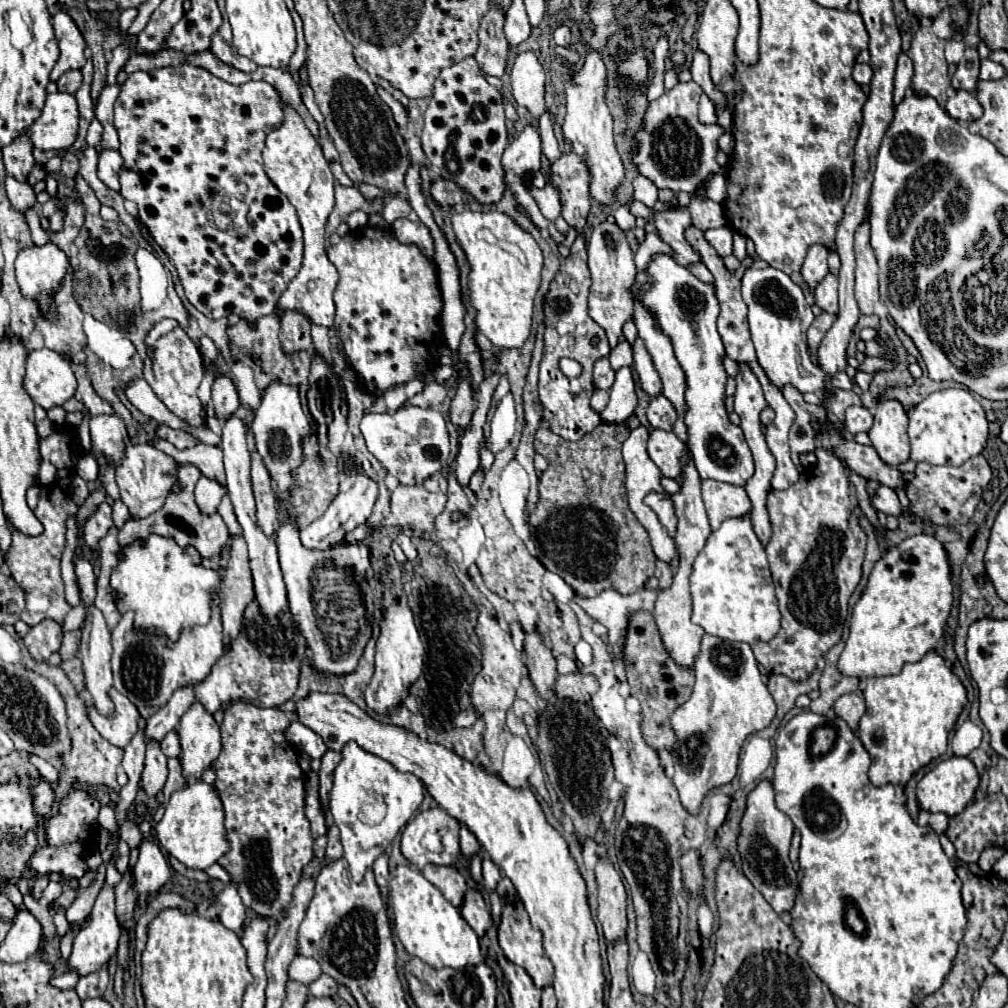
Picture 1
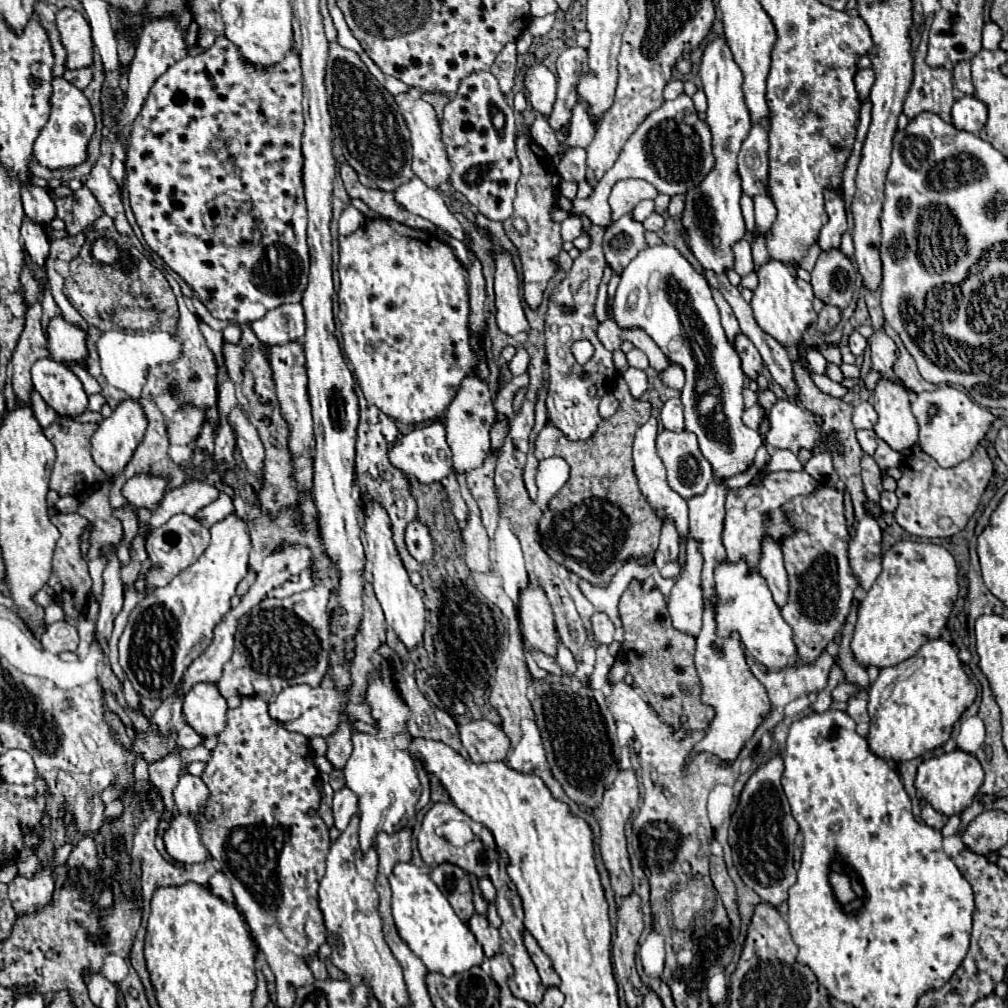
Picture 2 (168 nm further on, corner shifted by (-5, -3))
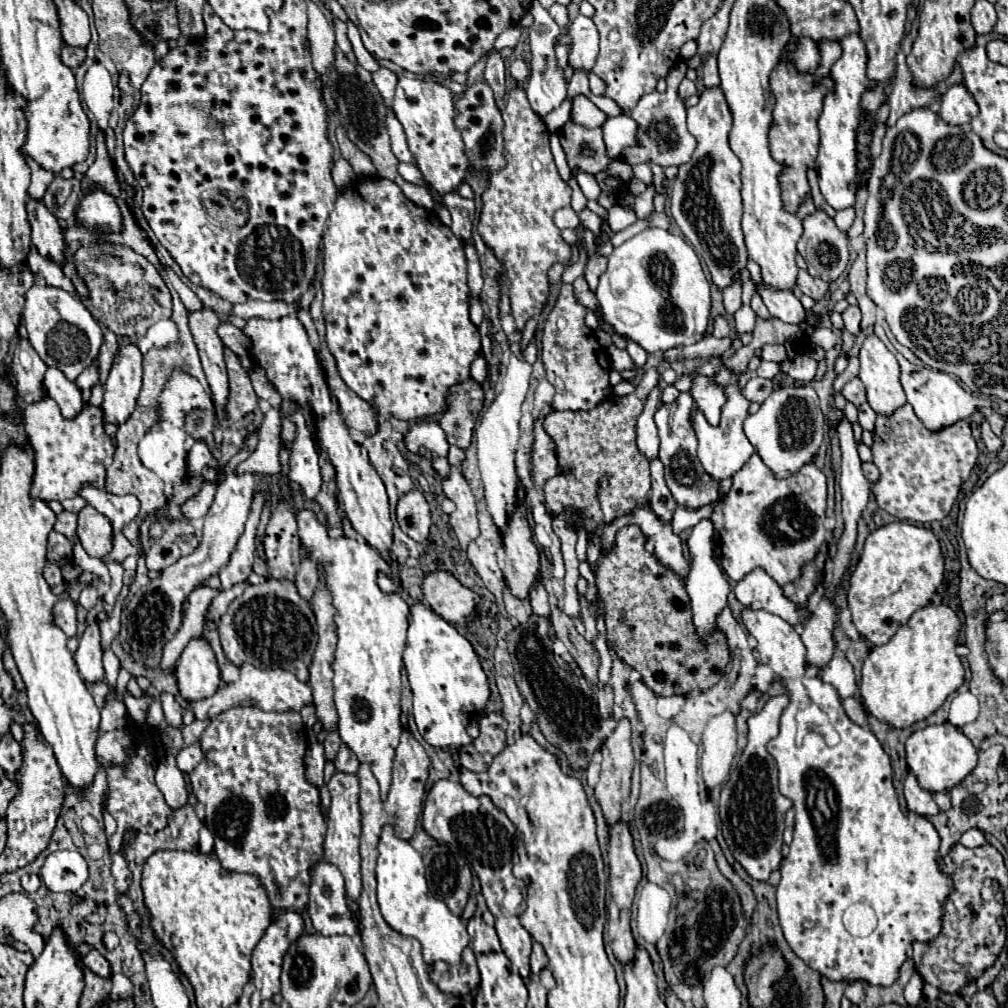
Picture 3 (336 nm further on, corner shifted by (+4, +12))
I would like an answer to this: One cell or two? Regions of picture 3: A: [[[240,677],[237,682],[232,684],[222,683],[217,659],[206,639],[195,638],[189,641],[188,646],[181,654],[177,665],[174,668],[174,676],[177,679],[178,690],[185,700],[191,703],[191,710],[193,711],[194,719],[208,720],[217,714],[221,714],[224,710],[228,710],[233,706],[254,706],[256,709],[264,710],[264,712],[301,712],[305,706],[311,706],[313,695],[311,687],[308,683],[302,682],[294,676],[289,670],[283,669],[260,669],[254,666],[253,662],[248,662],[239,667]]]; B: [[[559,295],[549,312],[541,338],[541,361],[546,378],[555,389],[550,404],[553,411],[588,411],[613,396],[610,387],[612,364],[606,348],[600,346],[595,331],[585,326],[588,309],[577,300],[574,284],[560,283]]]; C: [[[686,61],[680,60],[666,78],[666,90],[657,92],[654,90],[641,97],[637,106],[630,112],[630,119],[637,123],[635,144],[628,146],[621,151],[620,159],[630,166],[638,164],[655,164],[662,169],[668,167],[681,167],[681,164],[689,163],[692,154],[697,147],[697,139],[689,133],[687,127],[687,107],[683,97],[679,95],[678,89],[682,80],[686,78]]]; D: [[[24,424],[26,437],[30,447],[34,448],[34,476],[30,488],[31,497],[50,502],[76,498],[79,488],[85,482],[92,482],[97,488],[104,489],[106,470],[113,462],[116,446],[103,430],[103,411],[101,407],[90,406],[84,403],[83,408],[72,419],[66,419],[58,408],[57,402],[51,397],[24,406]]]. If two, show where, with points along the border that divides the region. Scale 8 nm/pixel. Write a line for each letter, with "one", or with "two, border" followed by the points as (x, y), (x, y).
A: two, border (221, 682), (211, 695), (205, 699), (194, 701), (191, 704)
B: one
C: one
D: one

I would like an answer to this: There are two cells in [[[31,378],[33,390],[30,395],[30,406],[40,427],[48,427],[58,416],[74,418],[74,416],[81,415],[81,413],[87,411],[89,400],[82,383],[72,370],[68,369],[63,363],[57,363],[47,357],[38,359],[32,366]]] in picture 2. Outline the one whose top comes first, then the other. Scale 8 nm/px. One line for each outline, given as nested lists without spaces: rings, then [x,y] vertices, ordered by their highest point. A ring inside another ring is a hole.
[[[44,357],[31,370],[33,390],[40,393],[58,416],[73,417],[87,411],[88,396],[80,379],[63,363]]]
[[[32,390],[30,395],[30,406],[33,409],[36,421],[38,421],[42,428],[48,427],[48,425],[51,425],[51,423],[58,418],[58,413],[47,405],[38,391]]]

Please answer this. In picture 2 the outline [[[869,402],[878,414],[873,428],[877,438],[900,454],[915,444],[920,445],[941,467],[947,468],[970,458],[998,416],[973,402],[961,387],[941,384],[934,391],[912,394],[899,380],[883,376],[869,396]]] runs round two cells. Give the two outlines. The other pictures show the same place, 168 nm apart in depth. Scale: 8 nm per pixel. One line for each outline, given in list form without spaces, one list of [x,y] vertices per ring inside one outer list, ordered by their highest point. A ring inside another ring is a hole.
[[[883,376],[869,396],[878,414],[873,431],[900,454],[919,440],[919,425],[912,414],[911,400],[912,393],[899,380]]]
[[[941,384],[934,391],[912,394],[911,410],[919,425],[917,445],[936,460],[941,467],[954,467],[970,458],[976,446],[985,440],[987,431],[998,415],[992,415],[989,408],[977,405],[961,387]]]

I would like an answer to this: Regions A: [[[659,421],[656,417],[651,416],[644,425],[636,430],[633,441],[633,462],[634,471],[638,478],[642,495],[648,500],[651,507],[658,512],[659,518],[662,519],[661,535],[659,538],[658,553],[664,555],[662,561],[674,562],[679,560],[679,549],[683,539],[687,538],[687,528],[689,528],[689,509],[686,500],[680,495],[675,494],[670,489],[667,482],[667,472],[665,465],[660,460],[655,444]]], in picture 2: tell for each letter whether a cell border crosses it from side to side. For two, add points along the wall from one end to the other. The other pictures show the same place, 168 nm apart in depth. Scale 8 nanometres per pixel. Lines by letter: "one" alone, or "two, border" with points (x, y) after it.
A: two, border (662, 520), (668, 517), (683, 538)

